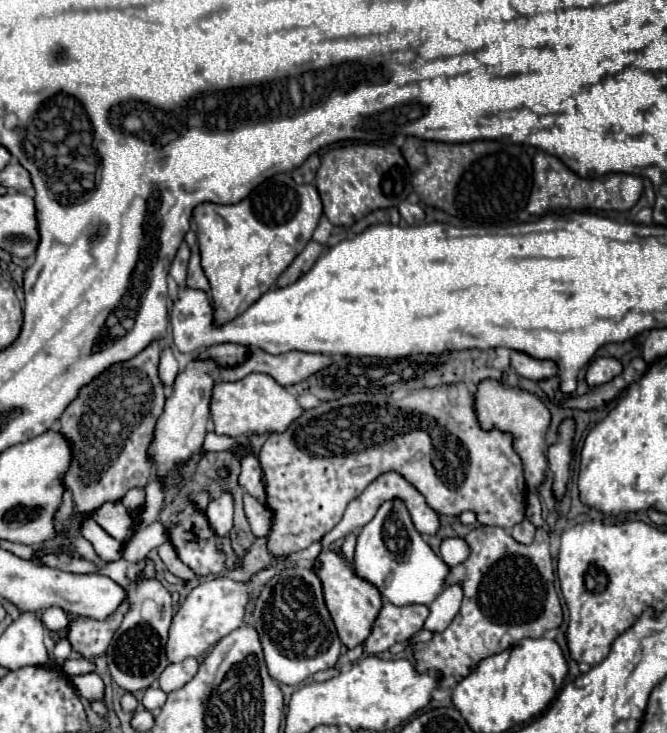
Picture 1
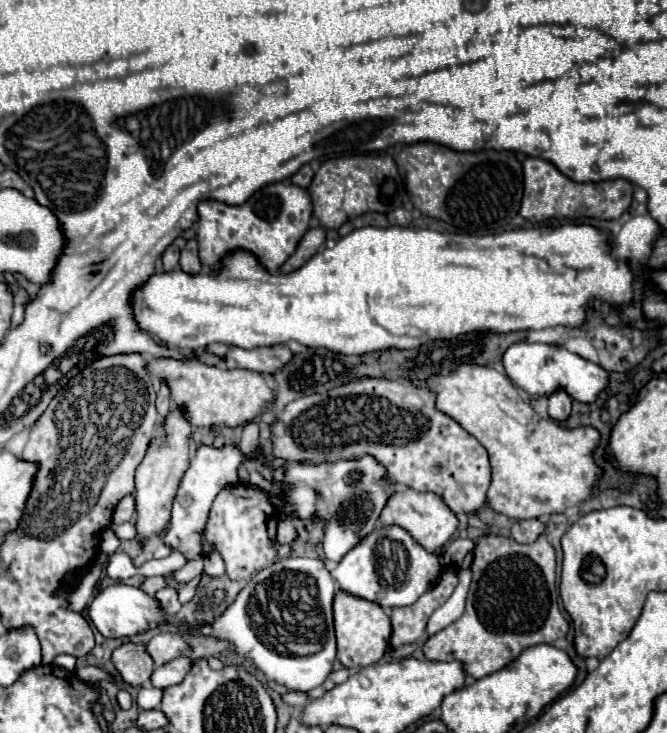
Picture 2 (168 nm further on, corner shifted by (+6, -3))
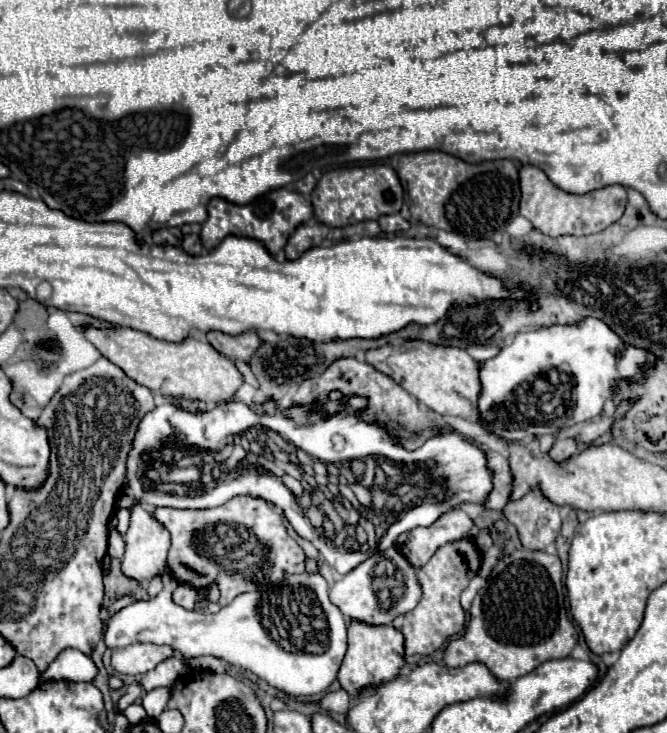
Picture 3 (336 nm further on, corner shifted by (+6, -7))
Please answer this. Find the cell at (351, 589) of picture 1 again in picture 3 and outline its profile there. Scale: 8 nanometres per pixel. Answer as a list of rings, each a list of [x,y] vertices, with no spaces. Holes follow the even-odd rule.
[[[358,620],[348,622],[348,652],[342,660],[338,680],[342,688],[356,696],[360,688],[374,686],[398,676],[400,668],[404,666],[404,636],[394,626],[374,626],[374,624],[360,624]]]

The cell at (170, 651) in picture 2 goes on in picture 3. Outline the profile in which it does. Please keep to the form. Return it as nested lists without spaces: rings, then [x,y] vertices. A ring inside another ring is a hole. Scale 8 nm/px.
[[[130,644],[126,648],[114,650],[112,654],[112,666],[120,674],[132,674],[142,676],[156,668],[156,664],[168,660],[174,656],[174,650],[168,646],[156,646],[156,644]]]

